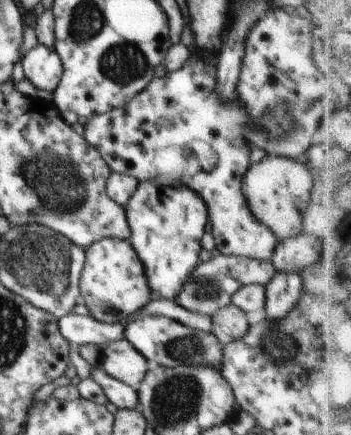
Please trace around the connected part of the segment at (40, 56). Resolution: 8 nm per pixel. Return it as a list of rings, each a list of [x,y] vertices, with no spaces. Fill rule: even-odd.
[[[44,45],[27,50],[20,59],[24,69],[24,77],[27,78],[36,89],[53,93],[57,84],[61,81],[63,66],[55,48],[49,49]]]

